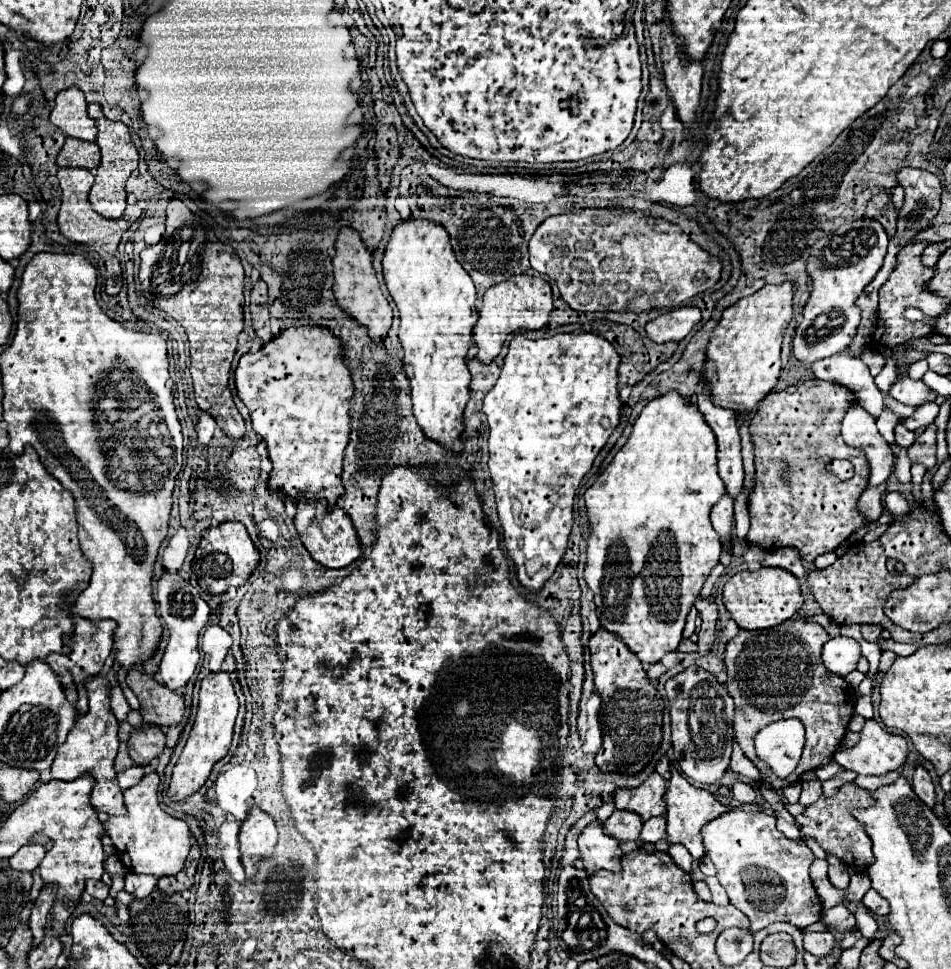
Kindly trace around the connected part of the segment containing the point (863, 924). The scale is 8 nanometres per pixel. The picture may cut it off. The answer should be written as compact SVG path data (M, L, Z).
M845 902L845 906L851 908L851 912L855 914L855 918L857 918L857 930L861 932L861 936L873 940L873 936L877 932L877 922L867 912L867 908L865 906L857 906L857 904L849 904L849 902Z

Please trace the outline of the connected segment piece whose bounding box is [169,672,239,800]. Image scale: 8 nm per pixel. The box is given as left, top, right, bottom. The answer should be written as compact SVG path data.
M211 672L207 678L203 678L201 690L199 690L199 708L197 708L195 724L191 728L185 748L177 764L173 766L173 774L171 774L169 796L173 800L185 800L193 792L197 792L209 778L213 764L227 754L231 746L231 738L233 738L237 708L239 708L237 696L235 696L235 690L233 690L233 684L227 672Z

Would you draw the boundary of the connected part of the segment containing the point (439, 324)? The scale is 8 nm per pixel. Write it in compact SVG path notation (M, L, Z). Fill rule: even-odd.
M407 218L393 228L381 264L383 264L385 286L393 302L397 304L399 316L401 316L399 340L405 352L405 358L403 358L405 372L411 382L413 416L417 418L419 426L429 438L437 440L439 444L443 444L453 452L461 452L463 444L459 442L459 434L463 432L463 408L469 400L469 380L471 380L465 358L473 340L471 330L477 322L475 284L471 276L457 262L445 228L425 218Z

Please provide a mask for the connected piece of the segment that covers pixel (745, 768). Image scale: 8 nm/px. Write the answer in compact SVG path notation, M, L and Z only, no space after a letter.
M733 740L733 754L731 754L731 764L729 764L729 768L731 768L733 772L737 772L737 774L749 778L751 782L761 780L759 768L755 768L755 766L745 758L745 754L741 752L741 748L739 748L739 744L737 744L735 740Z

